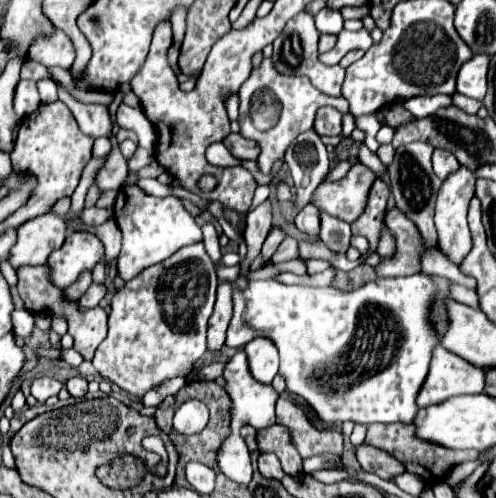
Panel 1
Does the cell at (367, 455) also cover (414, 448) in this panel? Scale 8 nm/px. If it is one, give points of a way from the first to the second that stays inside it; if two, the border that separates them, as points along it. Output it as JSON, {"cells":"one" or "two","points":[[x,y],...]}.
{"cells":"two","points":[[365,442],[386,450],[404,465],[405,470]]}

